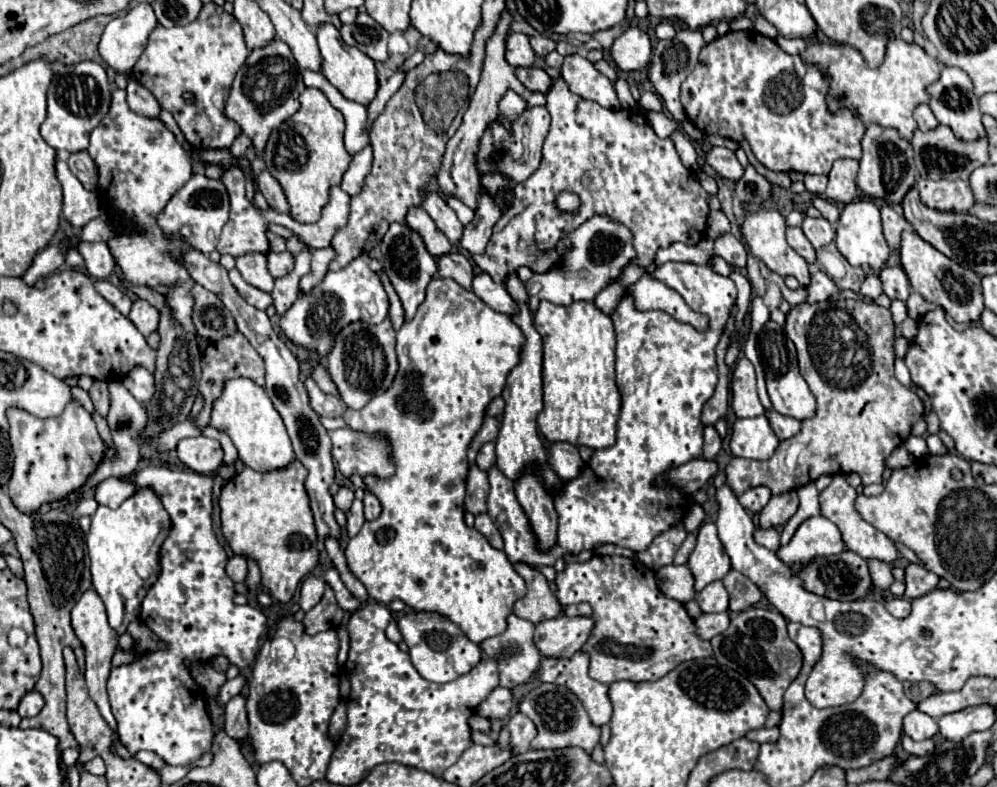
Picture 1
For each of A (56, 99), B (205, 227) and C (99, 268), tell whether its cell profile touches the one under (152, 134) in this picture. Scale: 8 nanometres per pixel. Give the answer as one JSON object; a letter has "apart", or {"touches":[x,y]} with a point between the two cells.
{"A":{"touches":[103,118]},"B":{"touches":[182,226]},"C":{"touches":[111,254]}}

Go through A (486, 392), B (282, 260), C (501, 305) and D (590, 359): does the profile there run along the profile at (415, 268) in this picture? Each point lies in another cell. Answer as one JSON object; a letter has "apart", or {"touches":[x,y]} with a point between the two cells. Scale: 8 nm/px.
{"A":{"touches":[423,299]},"B":"apart","C":"apart","D":"apart"}

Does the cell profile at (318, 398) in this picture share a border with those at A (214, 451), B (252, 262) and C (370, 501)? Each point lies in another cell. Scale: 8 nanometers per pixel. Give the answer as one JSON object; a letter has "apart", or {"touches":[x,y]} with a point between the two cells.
{"A":"apart","B":"apart","C":"apart"}

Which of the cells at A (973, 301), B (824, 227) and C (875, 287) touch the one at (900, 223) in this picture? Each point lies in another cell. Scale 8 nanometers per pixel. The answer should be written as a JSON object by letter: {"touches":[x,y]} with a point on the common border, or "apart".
{"A":{"touches":[900,236]},"B":"apart","C":"apart"}

